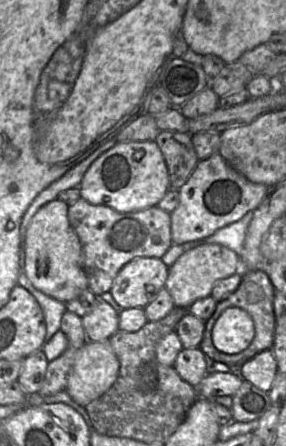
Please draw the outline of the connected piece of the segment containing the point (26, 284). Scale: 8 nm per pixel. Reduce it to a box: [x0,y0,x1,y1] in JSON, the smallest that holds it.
[18,272,68,343]

